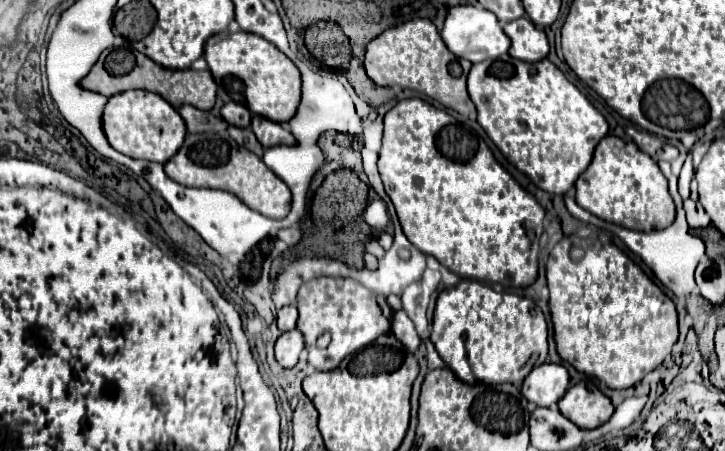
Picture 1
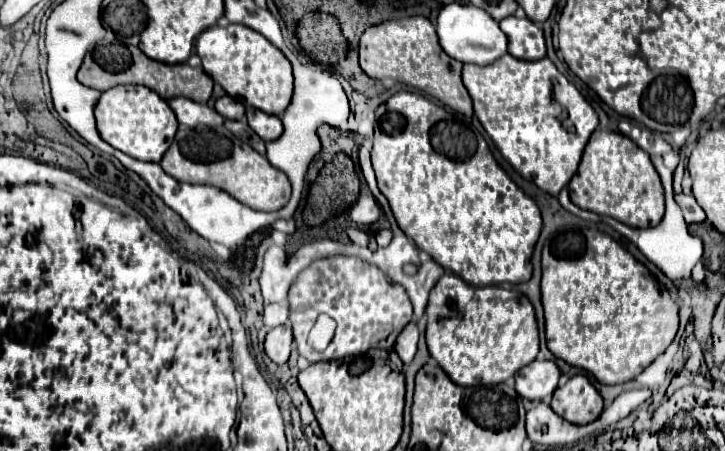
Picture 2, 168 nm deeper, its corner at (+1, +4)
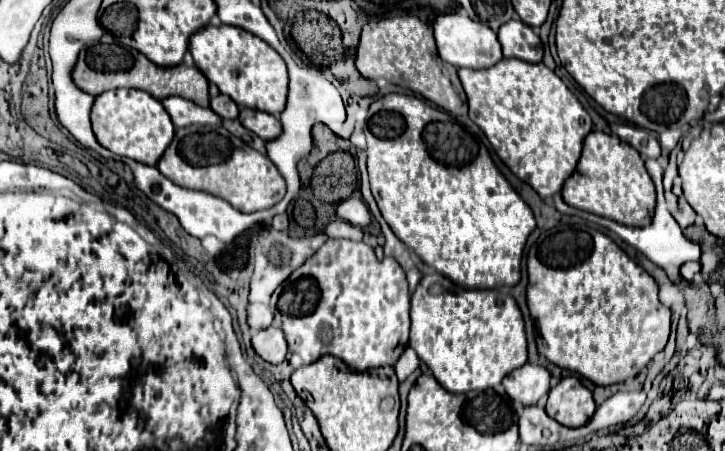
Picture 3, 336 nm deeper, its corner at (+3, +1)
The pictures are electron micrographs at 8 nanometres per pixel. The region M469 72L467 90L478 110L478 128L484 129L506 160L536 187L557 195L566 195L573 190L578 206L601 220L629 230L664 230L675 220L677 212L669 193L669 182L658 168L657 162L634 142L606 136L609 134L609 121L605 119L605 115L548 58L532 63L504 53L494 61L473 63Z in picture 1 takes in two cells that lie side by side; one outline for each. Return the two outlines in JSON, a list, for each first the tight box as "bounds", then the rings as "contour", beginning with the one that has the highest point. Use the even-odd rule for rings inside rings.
[{"bounds":[467,53,609,195],"contour":[[[504,53],[494,61],[482,60],[473,63],[469,72],[467,90],[478,110],[478,128],[484,129],[506,160],[536,187],[557,195],[572,192],[579,176],[590,165],[594,149],[601,138],[609,134],[609,121],[605,119],[605,115],[602,115],[548,58],[532,63]]]},{"bounds":[575,136,677,230],"contour":[[[616,136],[601,138],[590,165],[575,183],[576,203],[601,220],[629,230],[664,230],[672,224],[677,213],[669,193],[669,182],[648,153],[640,150],[634,142],[622,139]]]}]

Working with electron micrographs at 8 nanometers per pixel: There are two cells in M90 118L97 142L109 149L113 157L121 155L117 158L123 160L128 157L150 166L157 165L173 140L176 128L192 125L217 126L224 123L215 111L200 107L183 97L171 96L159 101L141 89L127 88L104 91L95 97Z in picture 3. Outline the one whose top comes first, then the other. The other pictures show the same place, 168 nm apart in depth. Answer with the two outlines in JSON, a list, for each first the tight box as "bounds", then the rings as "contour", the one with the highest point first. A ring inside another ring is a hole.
[{"bounds":[90,88,174,165],"contour":[[[119,88],[104,91],[95,97],[90,114],[92,131],[97,142],[109,149],[113,157],[131,158],[144,165],[157,165],[174,137],[174,125],[161,101],[141,89]]]},{"bounds":[161,97,224,129],"contour":[[[166,97],[161,100],[161,103],[169,113],[175,129],[192,125],[217,126],[224,123],[215,111],[200,107],[193,101],[183,99],[183,97]]]}]

